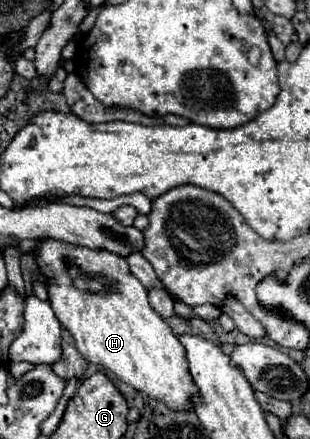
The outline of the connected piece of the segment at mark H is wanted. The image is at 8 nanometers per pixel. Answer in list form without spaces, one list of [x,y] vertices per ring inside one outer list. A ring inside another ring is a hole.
[[[40,242],[36,264],[48,280],[48,302],[60,324],[74,336],[78,352],[92,364],[112,370],[122,382],[164,402],[172,410],[190,410],[190,396],[196,394],[184,348],[172,334],[170,326],[152,310],[146,288],[130,272],[124,258],[108,254],[108,250],[84,250],[84,246],[68,246],[68,242]],[[68,262],[76,262],[84,274],[104,274],[108,290],[104,294],[84,294],[72,286]]]

